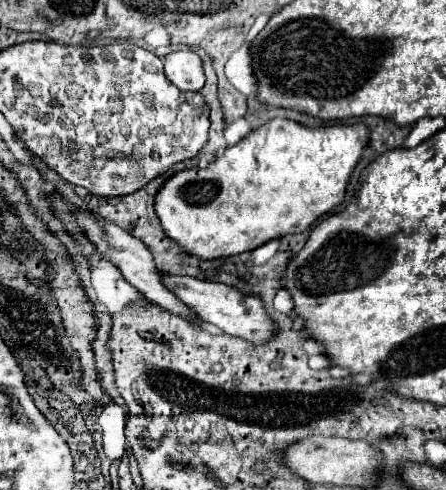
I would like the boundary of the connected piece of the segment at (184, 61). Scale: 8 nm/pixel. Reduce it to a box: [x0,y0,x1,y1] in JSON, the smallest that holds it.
[165,49,205,91]

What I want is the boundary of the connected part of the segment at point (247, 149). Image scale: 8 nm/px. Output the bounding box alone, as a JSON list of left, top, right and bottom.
[155,119,369,259]

